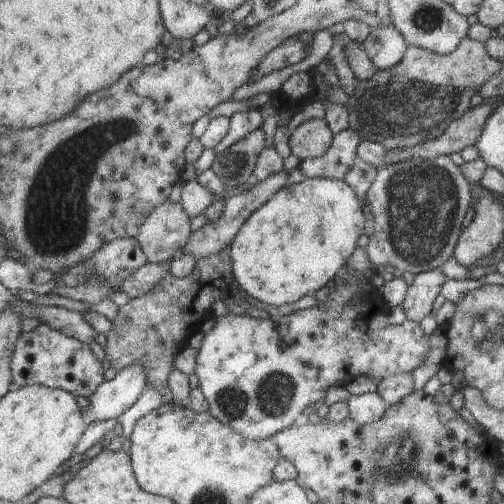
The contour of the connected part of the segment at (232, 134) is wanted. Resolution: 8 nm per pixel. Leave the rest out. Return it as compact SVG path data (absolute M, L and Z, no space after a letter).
M250 109L246 112L240 112L234 114L229 118L229 130L226 136L220 140L218 146L213 150L215 155L218 155L224 150L230 149L233 145L236 145L238 142L243 141L248 134L261 129L263 125L262 115L260 111Z

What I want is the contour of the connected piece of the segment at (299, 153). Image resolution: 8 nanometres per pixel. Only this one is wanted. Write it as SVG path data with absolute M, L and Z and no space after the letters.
M323 119L306 120L292 132L290 150L301 161L322 158L330 149L333 136Z

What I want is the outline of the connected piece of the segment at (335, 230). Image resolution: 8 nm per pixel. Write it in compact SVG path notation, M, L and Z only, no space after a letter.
M306 178L300 184L292 184L282 188L275 196L272 196L261 208L258 208L251 216L242 224L242 228L238 230L238 234L234 238L231 248L231 266L232 274L235 276L235 282L248 296L258 299L262 303L266 303L273 307L289 308L292 303L297 302L306 295L317 294L336 277L336 274L345 267L347 260L357 248L356 243L360 236L364 234L364 228L367 220L362 213L361 201L357 198L354 190L344 181L337 179L324 178Z

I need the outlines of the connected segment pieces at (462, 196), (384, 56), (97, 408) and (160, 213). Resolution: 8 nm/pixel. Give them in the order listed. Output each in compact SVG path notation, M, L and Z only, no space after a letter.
M447 156L402 160L378 170L367 202L374 215L374 234L365 247L376 269L401 270L418 275L440 268L454 255L470 208L470 182Z
M393 25L370 28L363 44L377 70L388 70L399 64L408 48L406 40Z
M134 364L124 372L111 375L98 392L89 398L89 407L83 410L88 426L120 418L140 400L146 388L149 388L148 376L142 364Z
M164 202L148 218L139 240L151 263L168 262L191 241L192 216L182 202Z

